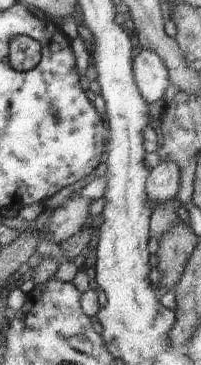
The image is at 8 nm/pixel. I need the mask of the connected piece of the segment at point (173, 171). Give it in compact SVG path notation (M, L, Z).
M160 162L153 167L146 179L146 193L155 203L175 199L180 185L178 165L172 162Z

